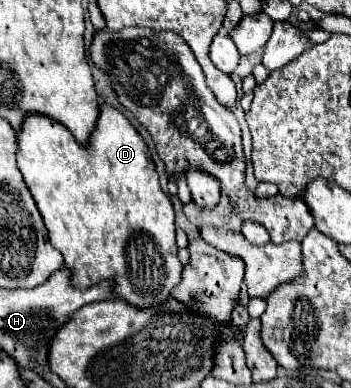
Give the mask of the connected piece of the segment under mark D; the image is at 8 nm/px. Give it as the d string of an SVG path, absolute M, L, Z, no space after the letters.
M102 103L90 147L82 147L58 121L44 115L26 117L18 133L18 169L44 219L50 243L64 255L64 267L72 269L70 279L74 289L88 289L110 279L116 281L112 287L114 297L138 309L166 303L170 291L182 279L182 263L176 255L174 207L170 197L160 189L144 139L118 109Z

